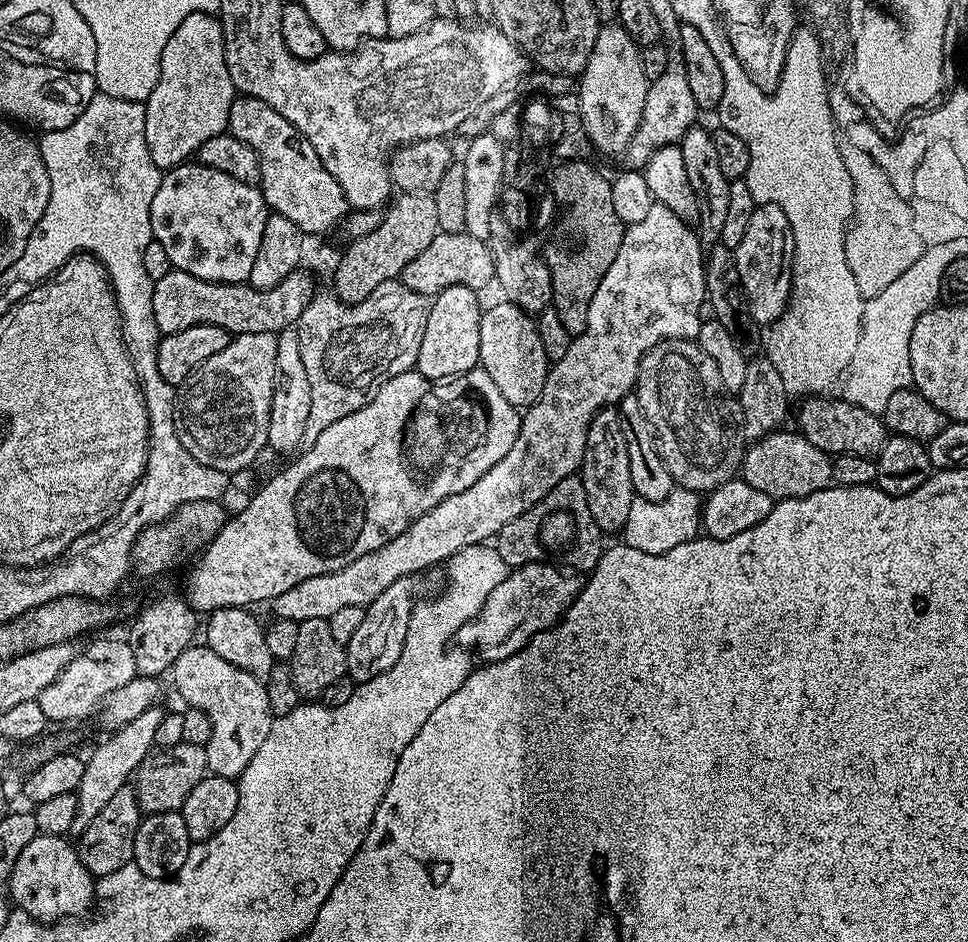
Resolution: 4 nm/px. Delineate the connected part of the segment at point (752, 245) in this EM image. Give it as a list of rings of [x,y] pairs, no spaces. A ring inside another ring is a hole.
[[[757,204],[754,214],[750,214],[746,235],[734,250],[734,271],[748,305],[748,313],[761,326],[775,324],[788,307],[788,298],[792,295],[792,259],[795,249],[790,218],[782,214],[782,206]]]

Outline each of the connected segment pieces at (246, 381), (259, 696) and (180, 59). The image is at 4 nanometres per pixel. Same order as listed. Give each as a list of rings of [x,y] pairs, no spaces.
[[[270,332],[262,334],[233,335],[226,350],[218,350],[214,358],[202,362],[184,383],[179,385],[176,394],[176,429],[178,438],[202,466],[222,470],[229,474],[248,468],[256,460],[260,451],[268,448],[268,431],[270,430],[270,406],[276,389],[276,355],[278,342]]]
[[[193,646],[178,654],[171,676],[177,694],[185,700],[183,703],[202,710],[210,718],[210,738],[204,745],[209,773],[236,780],[250,766],[250,758],[258,754],[262,742],[266,742],[266,734],[270,734],[274,717],[264,689],[265,681],[246,674],[246,670],[238,670],[238,666],[230,666],[230,662],[218,658],[206,646]]]
[[[195,12],[190,14],[190,18],[182,18],[182,26],[170,34],[170,42],[166,42],[166,50],[162,50],[158,86],[154,86],[154,90],[150,90],[150,98],[143,101],[146,146],[152,161],[161,170],[191,161],[199,153],[202,142],[228,131],[230,106],[237,95],[230,70],[226,66],[224,35],[219,19],[211,12]]]

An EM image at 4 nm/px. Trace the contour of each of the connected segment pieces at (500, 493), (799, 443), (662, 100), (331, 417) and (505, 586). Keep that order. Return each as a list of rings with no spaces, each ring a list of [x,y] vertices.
[[[654,202],[650,206],[644,221],[634,222],[625,227],[622,246],[618,250],[618,258],[614,258],[614,262],[610,262],[610,270],[606,270],[606,278],[602,278],[598,290],[594,290],[594,302],[590,302],[590,314],[586,314],[586,330],[582,335],[573,339],[570,350],[566,350],[565,356],[549,367],[546,386],[542,386],[542,394],[538,394],[538,402],[531,404],[523,413],[520,422],[520,433],[514,441],[514,446],[510,446],[510,454],[506,454],[506,458],[502,458],[502,462],[490,466],[490,470],[486,470],[486,474],[482,474],[482,478],[478,478],[478,482],[474,482],[474,486],[462,490],[462,494],[450,494],[450,498],[438,502],[438,506],[434,506],[429,512],[419,516],[405,532],[398,534],[398,538],[386,542],[386,546],[382,546],[378,550],[370,550],[370,554],[362,554],[362,558],[354,558],[354,562],[350,562],[350,566],[342,566],[342,570],[334,570],[330,574],[318,574],[318,578],[306,578],[306,582],[298,582],[298,586],[290,586],[290,590],[286,590],[286,594],[278,594],[278,598],[274,598],[270,602],[271,615],[273,617],[290,618],[297,622],[310,618],[328,620],[336,611],[342,610],[346,606],[364,608],[372,604],[374,598],[378,598],[378,594],[382,594],[382,590],[386,590],[386,586],[398,582],[398,578],[403,576],[415,577],[416,572],[424,572],[427,568],[434,567],[435,564],[443,565],[454,554],[458,554],[458,550],[466,550],[466,546],[482,544],[496,538],[506,522],[511,522],[520,514],[525,514],[531,507],[539,503],[548,492],[553,490],[558,482],[562,482],[564,478],[573,475],[580,468],[583,462],[584,448],[587,446],[587,430],[591,424],[592,416],[601,408],[619,405],[620,401],[635,389],[636,375],[640,369],[640,363],[651,348],[658,346],[663,340],[696,339],[702,323],[700,311],[703,310],[704,304],[706,308],[706,252],[700,243],[699,235],[694,231],[693,225],[682,222],[682,218],[678,218],[678,214],[674,214],[674,210]]]
[[[777,430],[760,440],[751,441],[744,449],[744,461],[739,475],[754,490],[770,494],[773,501],[802,498],[832,484],[832,456],[818,450],[814,442],[801,436],[799,431]]]
[[[679,46],[669,51],[669,61],[660,77],[651,81],[646,94],[646,106],[640,119],[640,125],[632,141],[628,143],[626,157],[633,169],[643,169],[647,164],[649,156],[657,148],[665,148],[668,144],[679,145],[680,140],[696,123],[698,109],[694,102],[694,94],[690,90],[690,82],[686,78],[686,66],[682,58],[682,50]]]
[[[399,279],[382,282],[370,298],[353,305],[344,304],[331,291],[317,291],[294,325],[302,362],[306,366],[306,378],[310,378],[310,414],[306,418],[305,445],[313,444],[318,434],[322,434],[326,426],[334,426],[338,418],[362,410],[362,406],[366,406],[366,402],[370,402],[370,398],[374,398],[377,390],[390,378],[415,369],[422,334],[426,330],[429,303],[429,297],[416,294]]]
[[[542,563],[513,567],[505,580],[494,586],[480,613],[456,631],[455,643],[461,649],[471,650],[477,657],[480,655],[481,661],[491,662],[510,658],[510,654],[525,648],[539,632],[553,628],[578,598],[582,580],[579,575],[571,576],[552,564]]]

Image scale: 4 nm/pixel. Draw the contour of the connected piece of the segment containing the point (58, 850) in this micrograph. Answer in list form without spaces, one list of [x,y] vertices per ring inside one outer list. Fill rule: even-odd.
[[[38,834],[18,854],[18,862],[14,862],[14,870],[8,876],[6,885],[7,895],[11,903],[19,911],[30,914],[30,918],[45,926],[55,925],[55,920],[64,920],[67,916],[72,918],[84,918],[89,915],[88,911],[93,911],[96,900],[96,880],[88,873],[86,866],[80,861],[80,853],[75,847],[68,845],[69,841],[62,836],[45,836]]]

